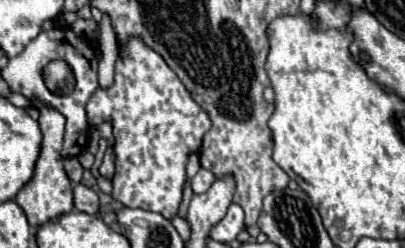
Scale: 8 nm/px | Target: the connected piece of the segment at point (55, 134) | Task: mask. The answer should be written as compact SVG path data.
M31 101L33 105L39 107L41 117L39 117L39 127L43 131L43 145L41 145L41 155L35 165L35 175L33 179L17 193L17 205L25 211L27 221L31 227L41 227L43 223L65 215L73 209L73 185L63 169L63 157L61 157L61 147L63 147L63 131L65 131L65 117L45 105L39 105L37 101Z

